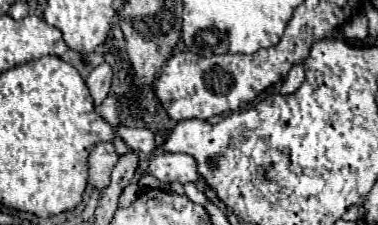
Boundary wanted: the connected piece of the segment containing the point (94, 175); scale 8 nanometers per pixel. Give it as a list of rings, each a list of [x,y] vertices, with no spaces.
[[[98,143],[90,151],[88,173],[90,173],[90,183],[98,191],[110,183],[110,171],[114,169],[116,161],[118,161],[118,153],[112,143]]]

